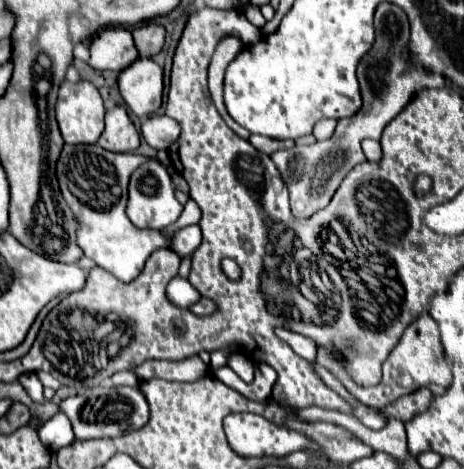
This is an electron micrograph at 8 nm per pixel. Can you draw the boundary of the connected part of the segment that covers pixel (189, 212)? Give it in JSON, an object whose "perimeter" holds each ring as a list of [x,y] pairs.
{"perimeter":[[[190,198],[190,200],[186,202],[186,206],[184,206],[184,212],[182,212],[180,218],[176,220],[176,224],[172,224],[170,228],[166,228],[164,234],[170,236],[170,234],[174,234],[176,230],[180,230],[180,228],[184,228],[184,226],[198,224],[198,220],[200,220],[200,208],[198,208],[198,204],[194,204],[194,200]]]}

